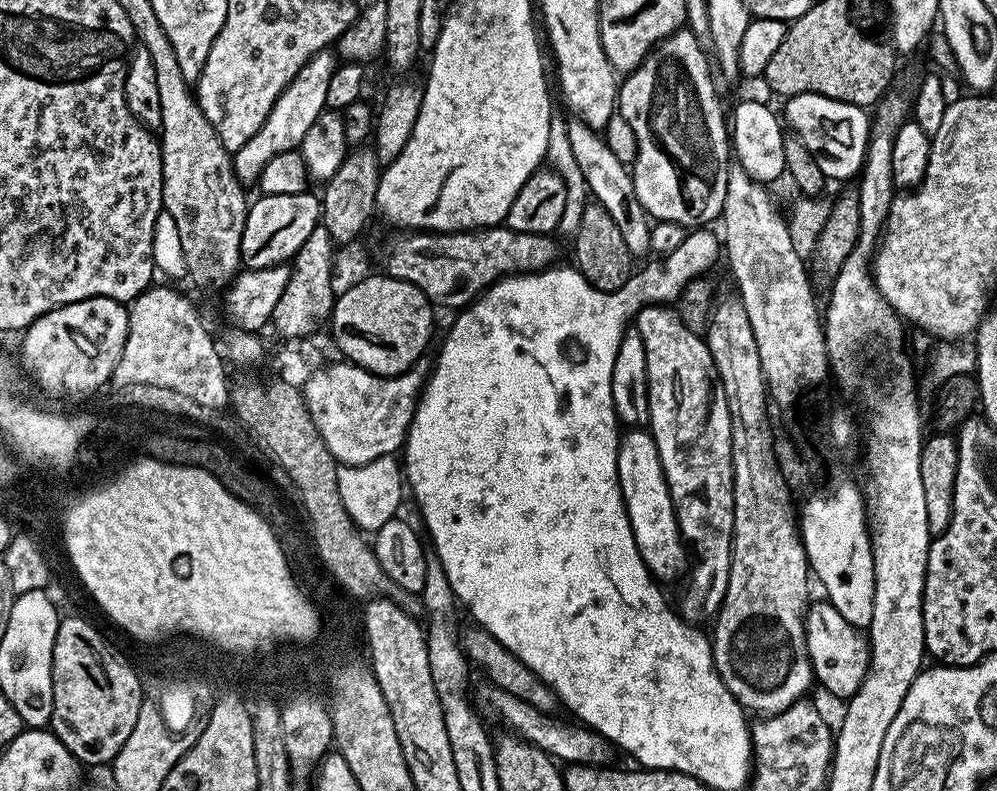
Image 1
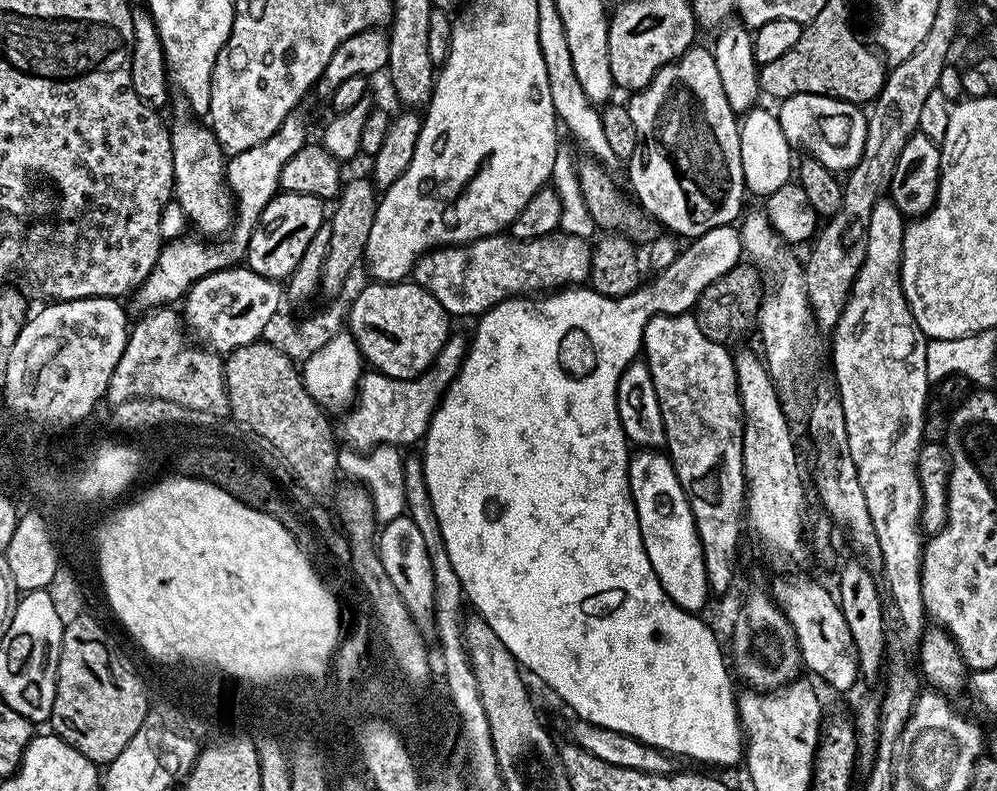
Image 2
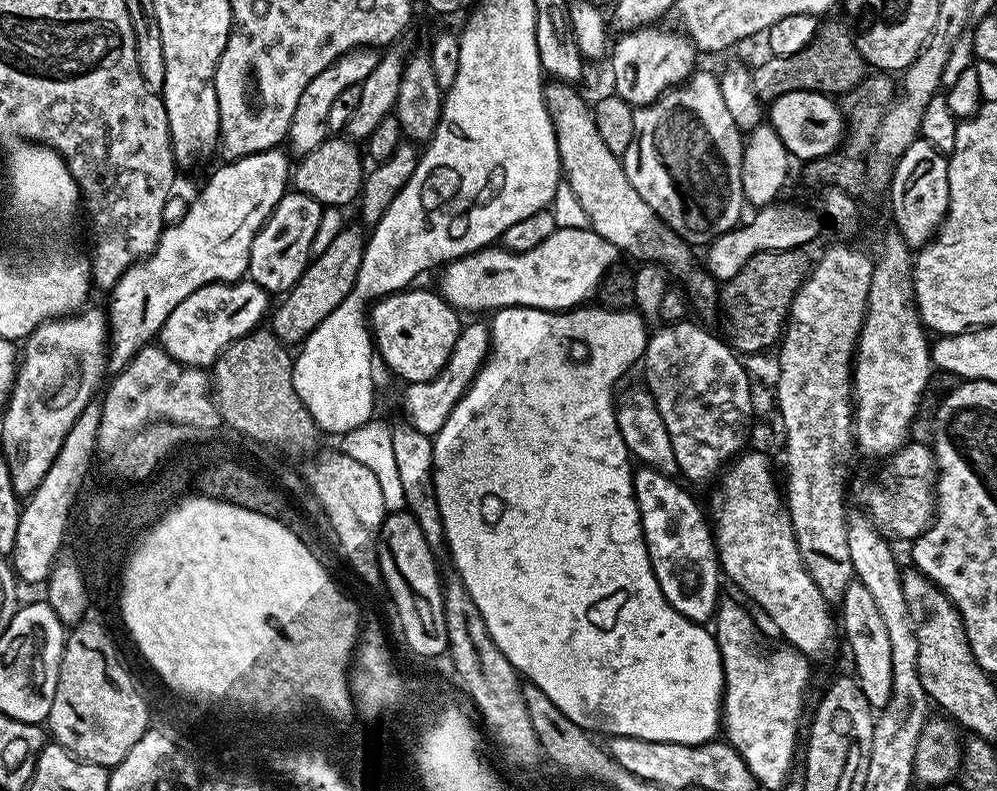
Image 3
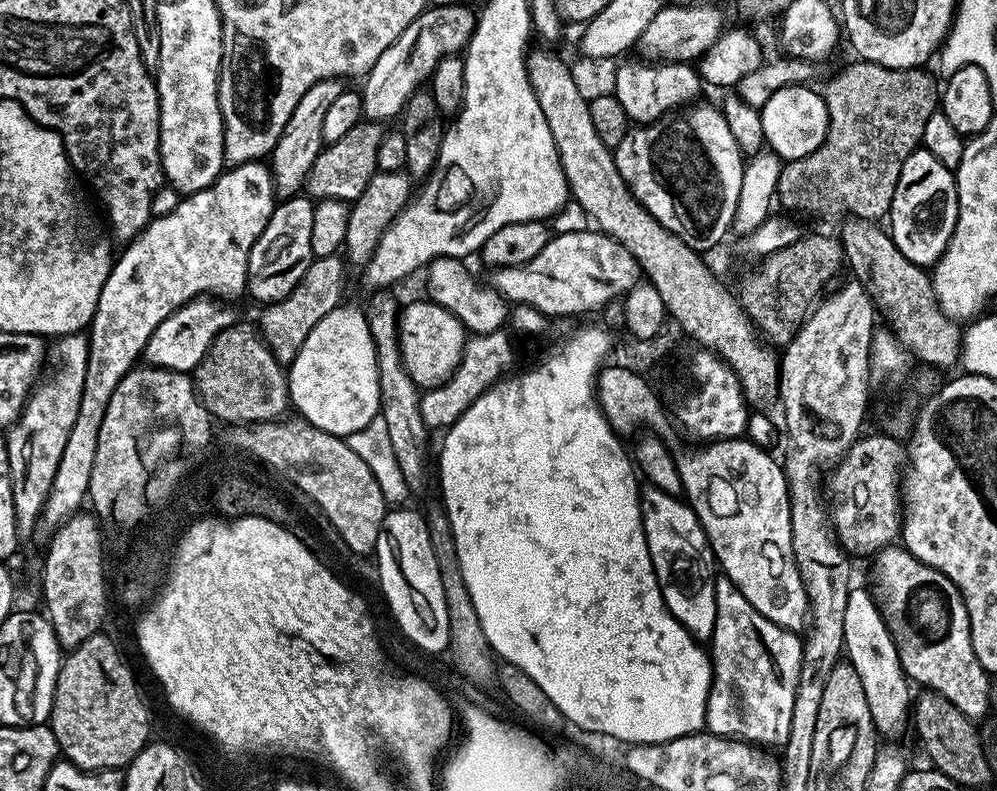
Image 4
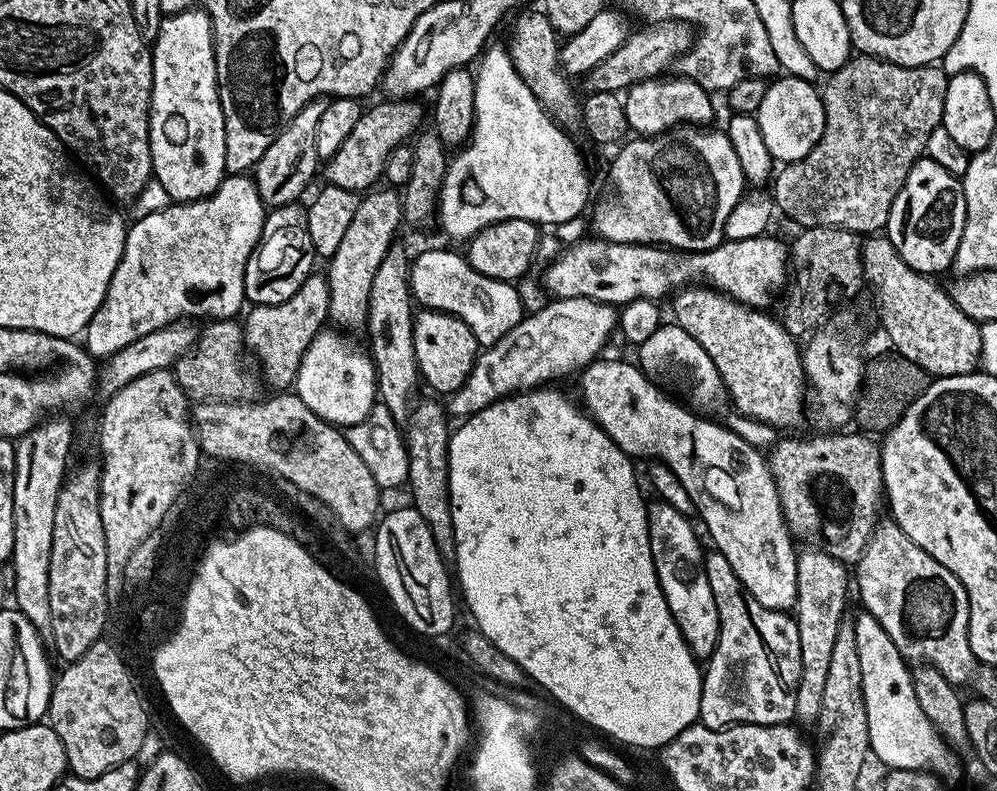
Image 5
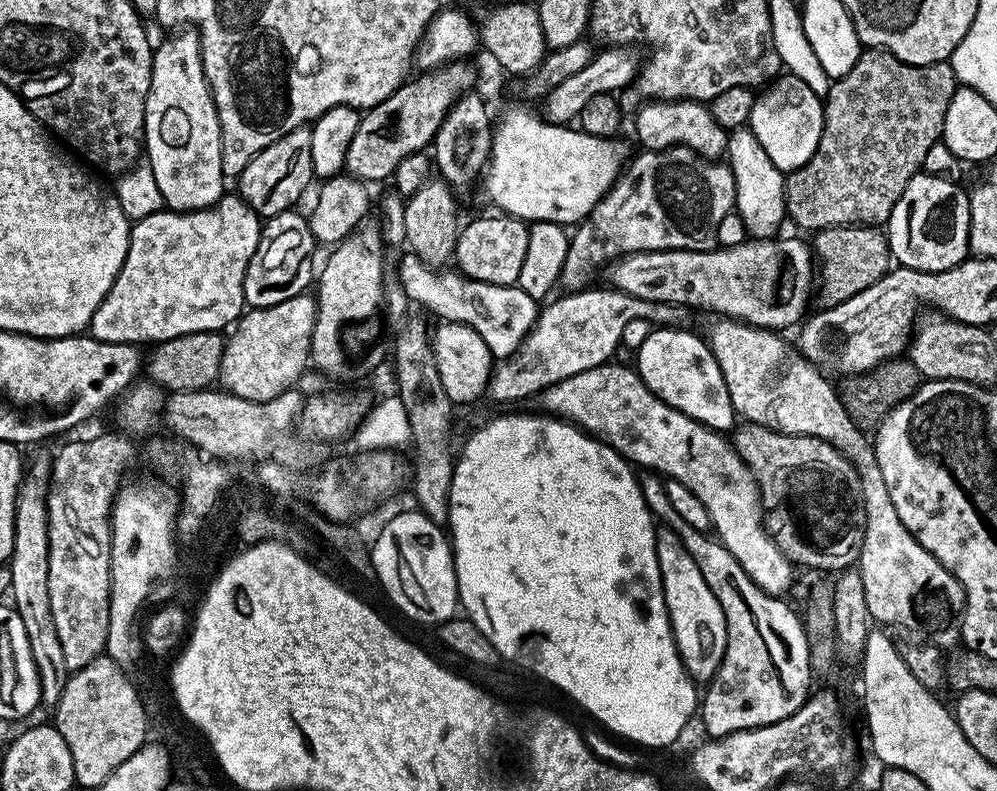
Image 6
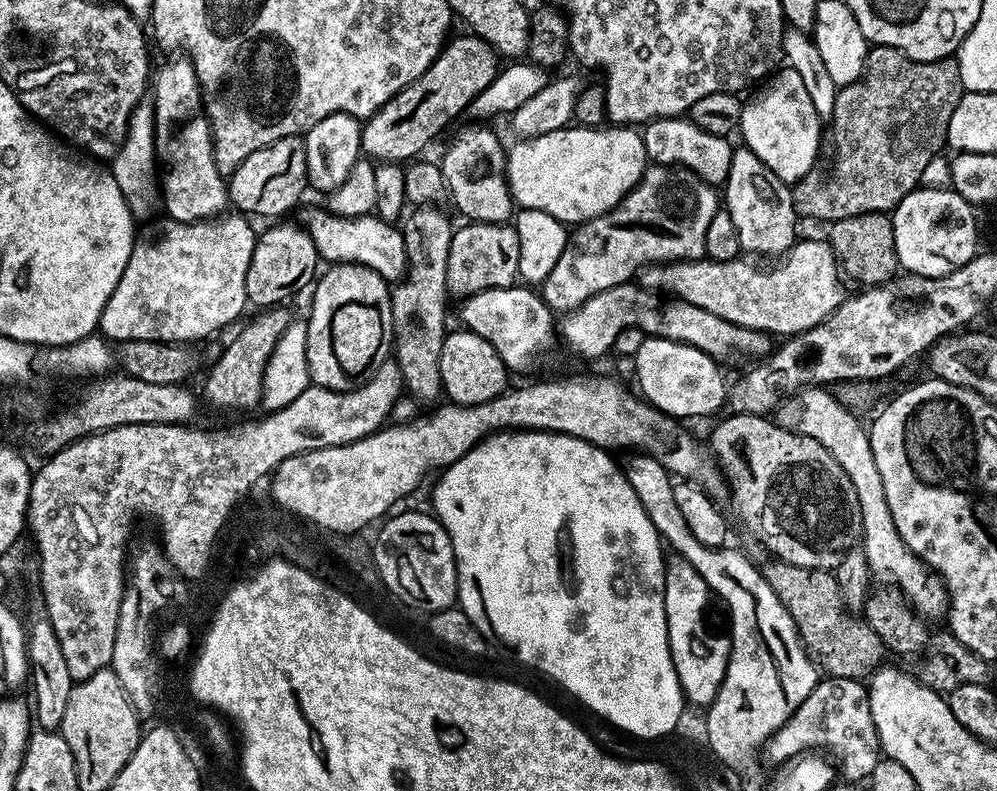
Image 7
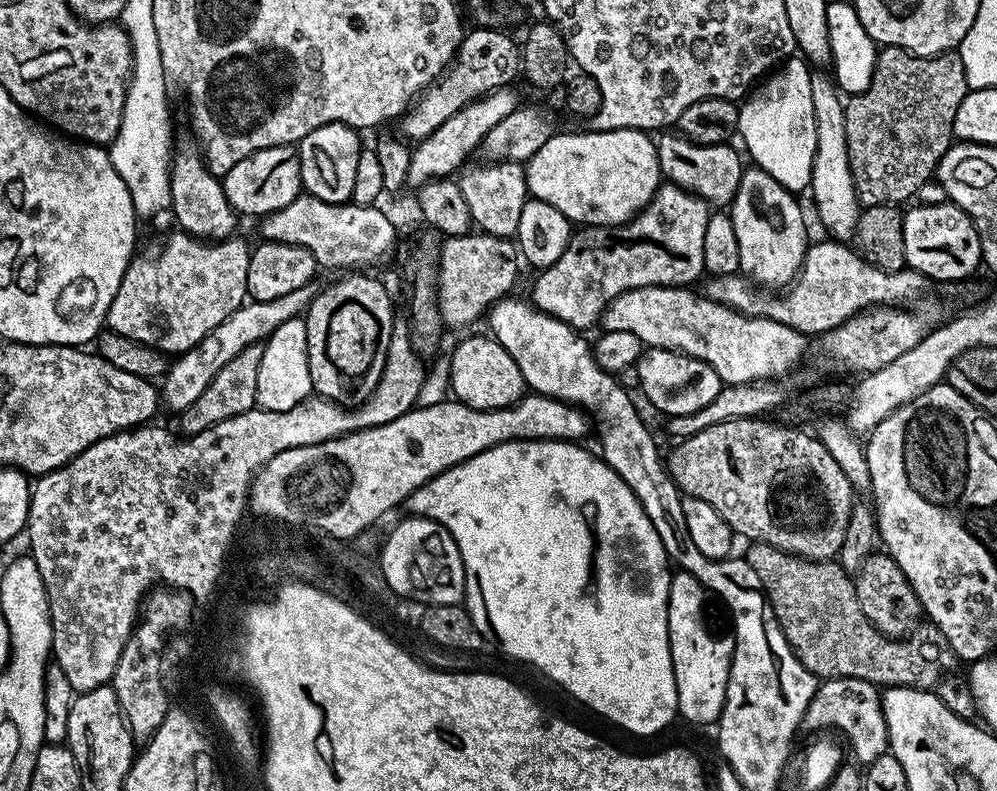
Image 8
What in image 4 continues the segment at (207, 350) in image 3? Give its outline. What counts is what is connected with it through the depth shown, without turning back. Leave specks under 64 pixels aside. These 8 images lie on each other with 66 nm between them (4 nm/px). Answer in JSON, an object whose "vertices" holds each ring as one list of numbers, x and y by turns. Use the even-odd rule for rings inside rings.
{"vertices":[[197,298,184,304,170,314,150,334,142,353,143,359,154,368,169,368,175,372,191,373,204,360,214,338,222,334,231,324,237,323,238,316,231,303,220,298]]}

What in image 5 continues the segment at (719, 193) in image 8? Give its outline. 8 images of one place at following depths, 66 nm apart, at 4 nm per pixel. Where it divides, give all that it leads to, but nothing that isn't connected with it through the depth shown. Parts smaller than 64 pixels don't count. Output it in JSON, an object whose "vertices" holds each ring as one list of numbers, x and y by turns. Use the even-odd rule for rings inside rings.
{"vertices":[[664,79,641,80,623,93,626,122,637,137,663,136,669,128,677,127,681,122,688,126,711,125,713,97,709,92,692,80]]}

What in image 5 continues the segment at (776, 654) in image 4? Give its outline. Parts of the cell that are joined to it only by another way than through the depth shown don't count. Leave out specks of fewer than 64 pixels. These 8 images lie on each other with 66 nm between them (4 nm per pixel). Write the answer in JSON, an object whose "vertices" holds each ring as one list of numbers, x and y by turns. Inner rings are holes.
{"vertices":[[715,550,709,551,704,557,704,569,706,578,710,578,710,590,714,594,714,602,718,606,718,618,720,619,720,637,716,643,716,649,712,655,707,657,706,667,702,672,700,681,700,715,699,723,706,725,708,728,727,728,734,724,786,724,795,717,796,714,796,691,800,681,800,671,802,670,802,650,798,646,798,626,795,619,788,612,771,612,762,602,758,602,749,596,748,591,742,586,738,574,734,574,734,566,726,562,726,558,721,552]]}

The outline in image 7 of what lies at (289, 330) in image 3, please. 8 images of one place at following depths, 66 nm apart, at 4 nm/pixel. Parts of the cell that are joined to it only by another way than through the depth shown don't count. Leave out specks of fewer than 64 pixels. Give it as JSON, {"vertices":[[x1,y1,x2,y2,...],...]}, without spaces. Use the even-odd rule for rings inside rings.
{"vertices":[[273,306,261,311,228,345,212,364,212,373,204,384,204,400,212,408,252,408,260,404,263,372,279,336,290,321,287,307]]}

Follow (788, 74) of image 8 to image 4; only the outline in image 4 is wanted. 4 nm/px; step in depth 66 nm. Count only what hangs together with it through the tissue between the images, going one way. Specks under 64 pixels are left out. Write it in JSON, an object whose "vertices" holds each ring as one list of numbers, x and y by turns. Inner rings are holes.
{"vertices":[[795,84,782,90,774,90,764,108,759,109,764,143,780,157,781,161,800,159,814,150,826,138,828,129,828,111,824,105,824,97,812,86]]}

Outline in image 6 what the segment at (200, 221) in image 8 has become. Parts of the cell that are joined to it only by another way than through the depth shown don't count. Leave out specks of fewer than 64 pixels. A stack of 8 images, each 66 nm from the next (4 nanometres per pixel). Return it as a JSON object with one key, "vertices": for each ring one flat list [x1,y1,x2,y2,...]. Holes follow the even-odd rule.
{"vertices":[[180,30,169,36,172,36,169,40,157,43,152,53,152,81,146,98,142,148,146,153,146,163,154,174,154,182,158,182,158,190,162,190,165,205,173,212,200,212,218,203,226,192,220,123,202,66,199,32]]}

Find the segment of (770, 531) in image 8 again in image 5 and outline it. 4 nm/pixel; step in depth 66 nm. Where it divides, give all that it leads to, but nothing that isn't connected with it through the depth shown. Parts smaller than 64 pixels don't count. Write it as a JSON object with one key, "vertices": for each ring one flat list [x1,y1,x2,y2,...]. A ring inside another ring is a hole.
{"vertices":[[856,430,853,431,849,436,840,436,844,434,824,434,828,436,812,436,809,440,784,440,773,450,772,456,770,452,767,457,768,468,772,471,772,477,778,490,780,509,784,511,784,523,788,525,788,532,791,534,793,541,800,543,801,540,801,545,821,548,823,552,830,554,835,560,840,560,845,566,855,565,862,556,864,548,867,546,873,532,877,528,878,521,881,519,880,504,882,508,882,501,885,499,884,475,880,465,880,444,877,441,872,441,875,439,871,435,861,434]]}

